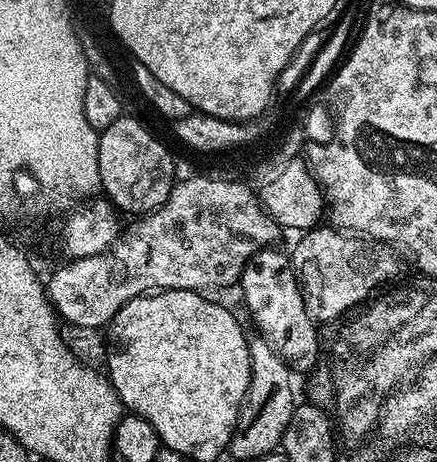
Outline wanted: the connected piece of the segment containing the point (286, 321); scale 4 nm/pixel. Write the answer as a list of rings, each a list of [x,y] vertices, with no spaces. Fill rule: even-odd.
[[[267,248],[251,256],[242,270],[241,286],[242,298],[258,325],[257,333],[286,362],[291,371],[313,371],[316,348],[320,344],[318,330],[314,327],[316,322],[308,309],[297,274],[290,268],[282,270],[282,254],[278,248]]]

